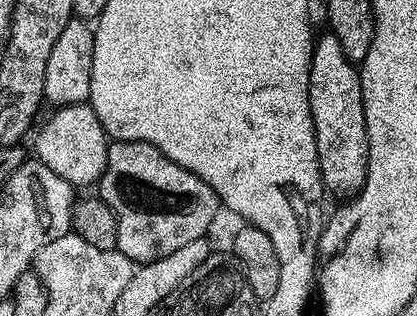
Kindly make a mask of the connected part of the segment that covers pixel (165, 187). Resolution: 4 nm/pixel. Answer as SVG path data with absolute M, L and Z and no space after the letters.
M120 139L109 144L107 167L100 180L101 187L100 198L110 206L116 217L117 250L124 252L138 265L166 257L168 253L183 248L190 241L205 236L209 232L209 227L213 225L218 211L220 212L220 200L217 193L203 179L188 173L188 169L176 165L176 161L164 157L160 149L140 141Z

